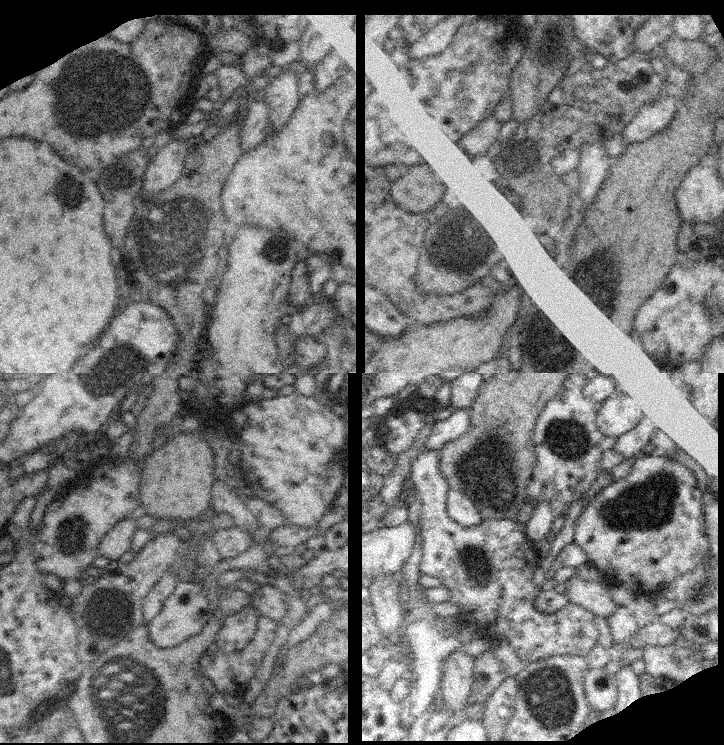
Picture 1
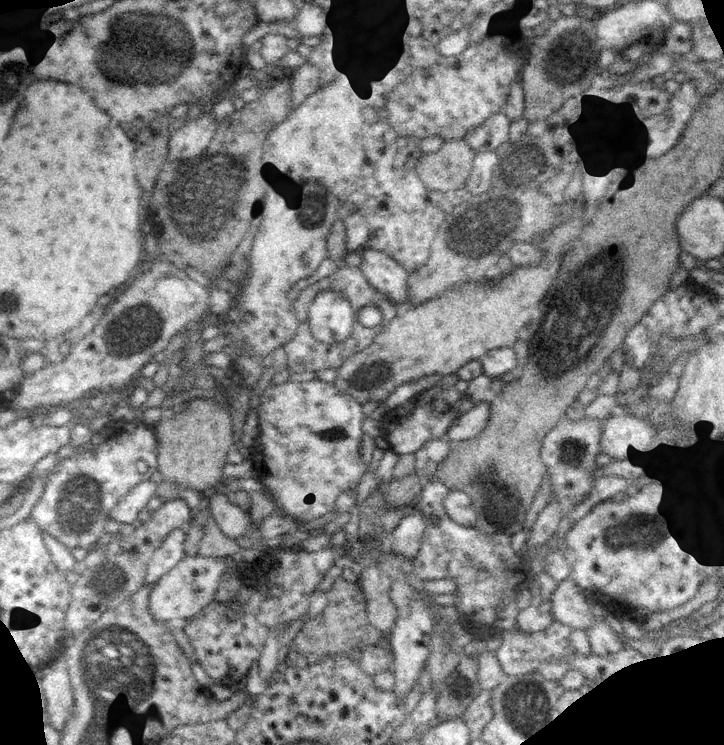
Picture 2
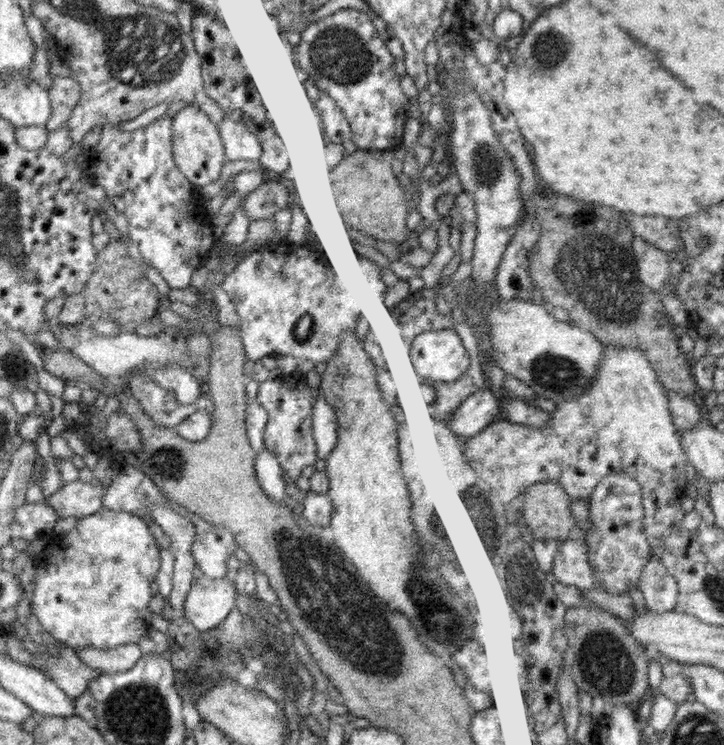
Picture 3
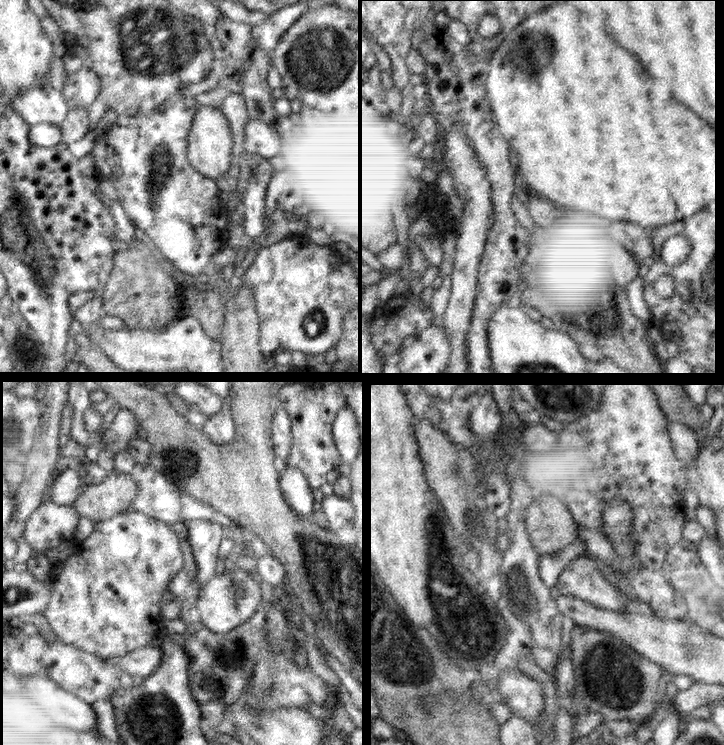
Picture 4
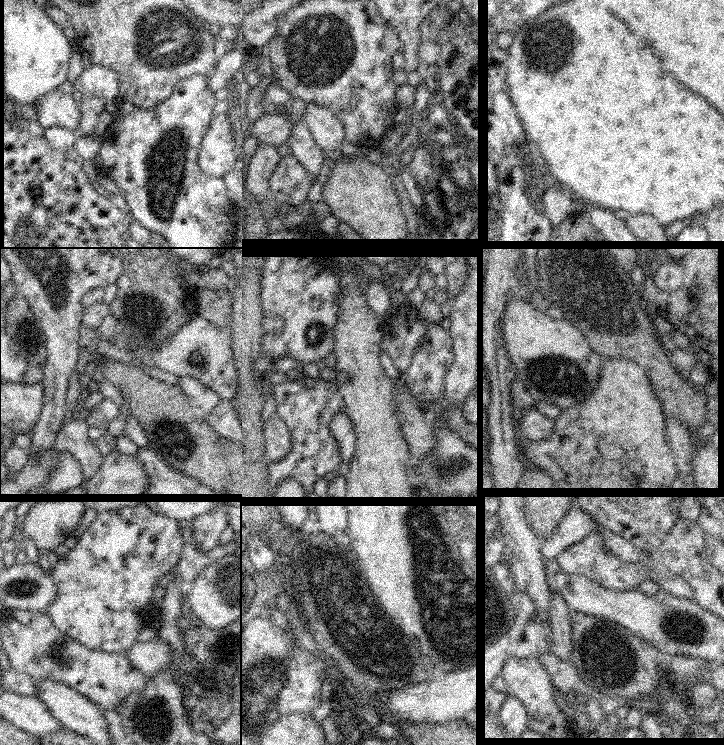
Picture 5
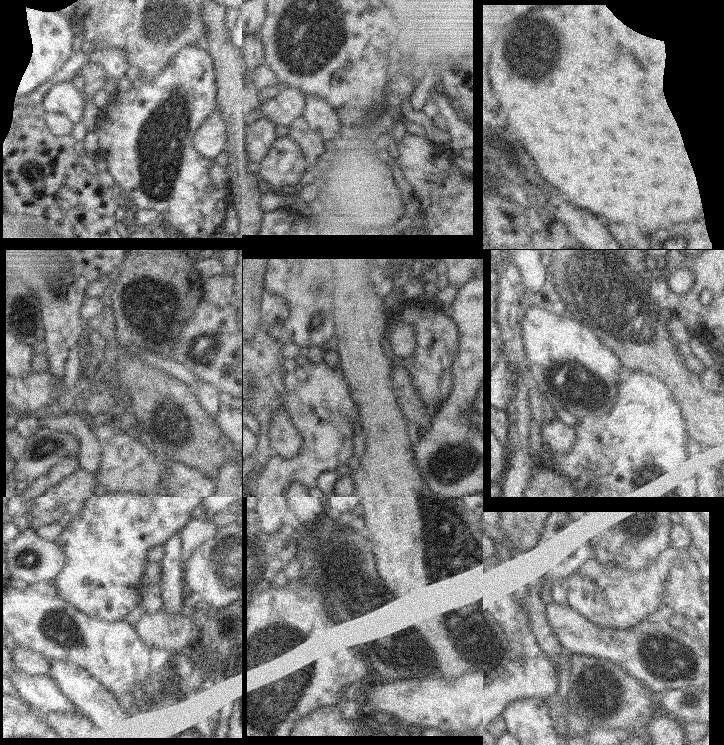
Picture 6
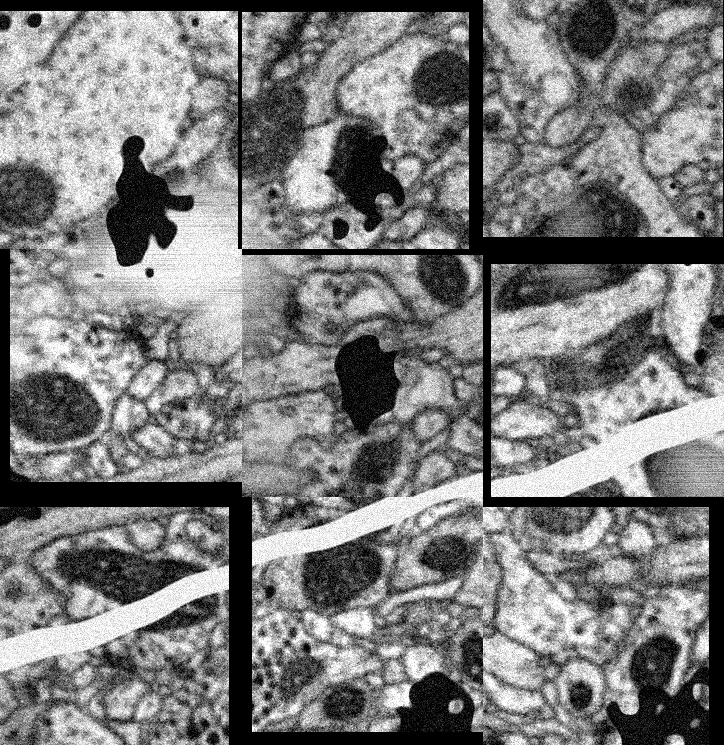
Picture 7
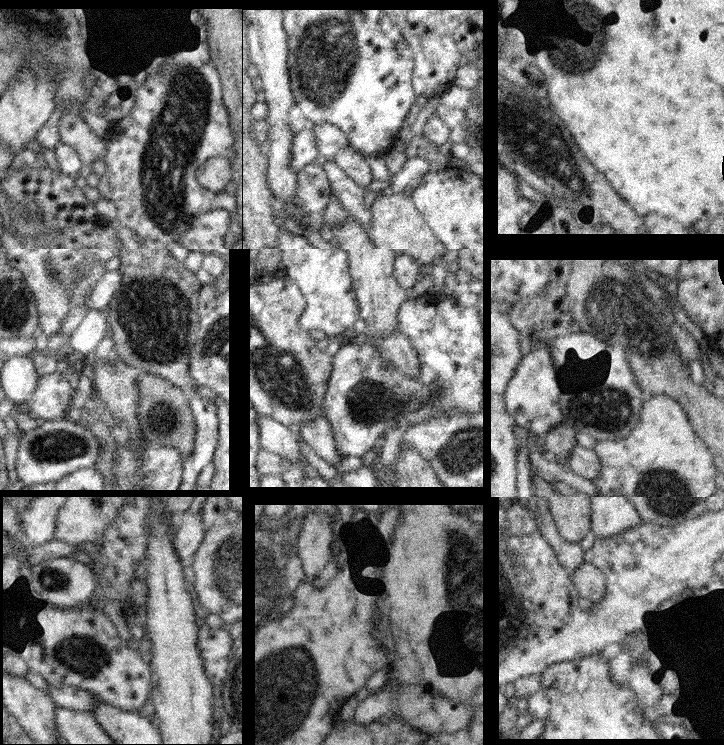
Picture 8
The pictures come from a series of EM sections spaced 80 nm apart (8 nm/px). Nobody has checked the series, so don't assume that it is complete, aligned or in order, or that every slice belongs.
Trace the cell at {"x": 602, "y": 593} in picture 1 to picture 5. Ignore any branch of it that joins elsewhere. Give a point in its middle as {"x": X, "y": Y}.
{"x": 121, "y": 479}

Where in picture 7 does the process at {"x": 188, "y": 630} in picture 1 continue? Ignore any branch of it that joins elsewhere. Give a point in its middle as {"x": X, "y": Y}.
{"x": 148, "y": 534}

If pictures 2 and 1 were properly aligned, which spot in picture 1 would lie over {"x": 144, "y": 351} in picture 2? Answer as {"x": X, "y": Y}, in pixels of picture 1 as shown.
{"x": 119, "y": 379}

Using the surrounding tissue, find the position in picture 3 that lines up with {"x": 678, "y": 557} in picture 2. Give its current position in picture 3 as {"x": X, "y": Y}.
{"x": 81, "y": 620}

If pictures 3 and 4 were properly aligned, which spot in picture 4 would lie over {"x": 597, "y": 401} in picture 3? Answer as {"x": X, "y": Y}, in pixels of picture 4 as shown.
{"x": 589, "y": 418}

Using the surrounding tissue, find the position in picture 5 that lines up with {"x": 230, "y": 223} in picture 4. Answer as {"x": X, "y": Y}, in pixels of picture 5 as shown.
{"x": 237, "y": 223}

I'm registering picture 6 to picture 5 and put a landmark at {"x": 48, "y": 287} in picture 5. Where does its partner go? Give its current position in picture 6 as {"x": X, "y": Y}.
{"x": 47, "y": 279}

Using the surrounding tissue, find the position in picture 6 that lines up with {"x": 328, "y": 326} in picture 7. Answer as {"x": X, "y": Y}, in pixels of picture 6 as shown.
{"x": 404, "y": 341}

